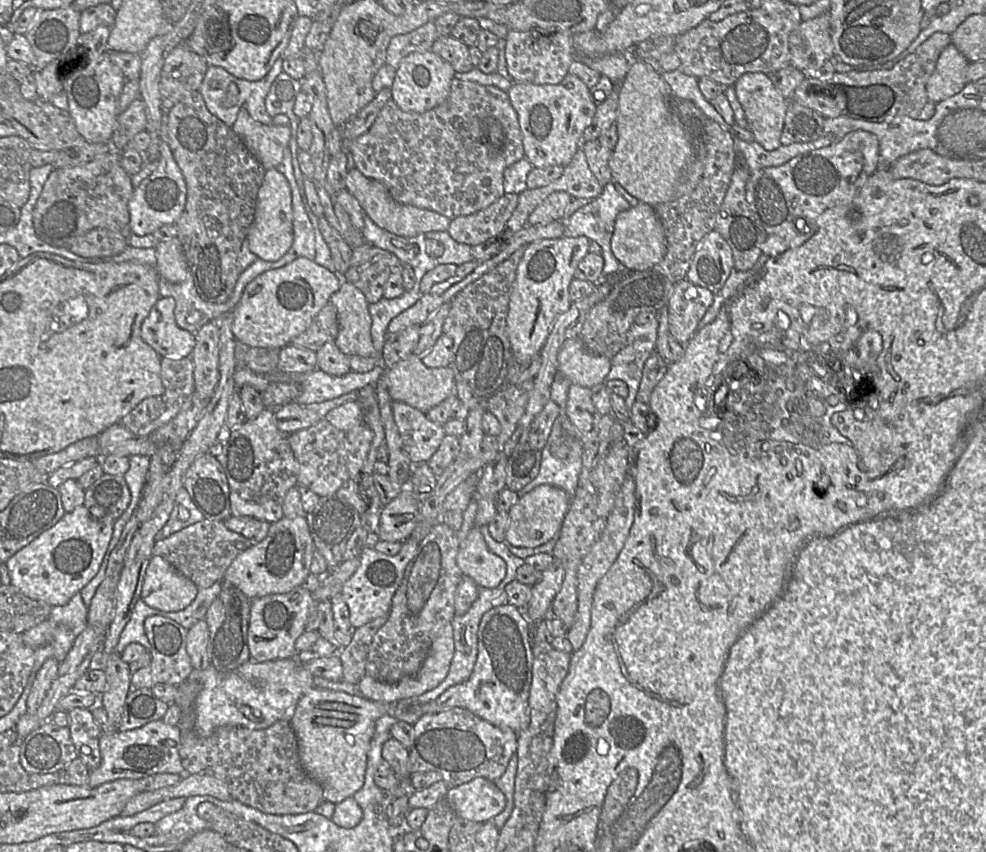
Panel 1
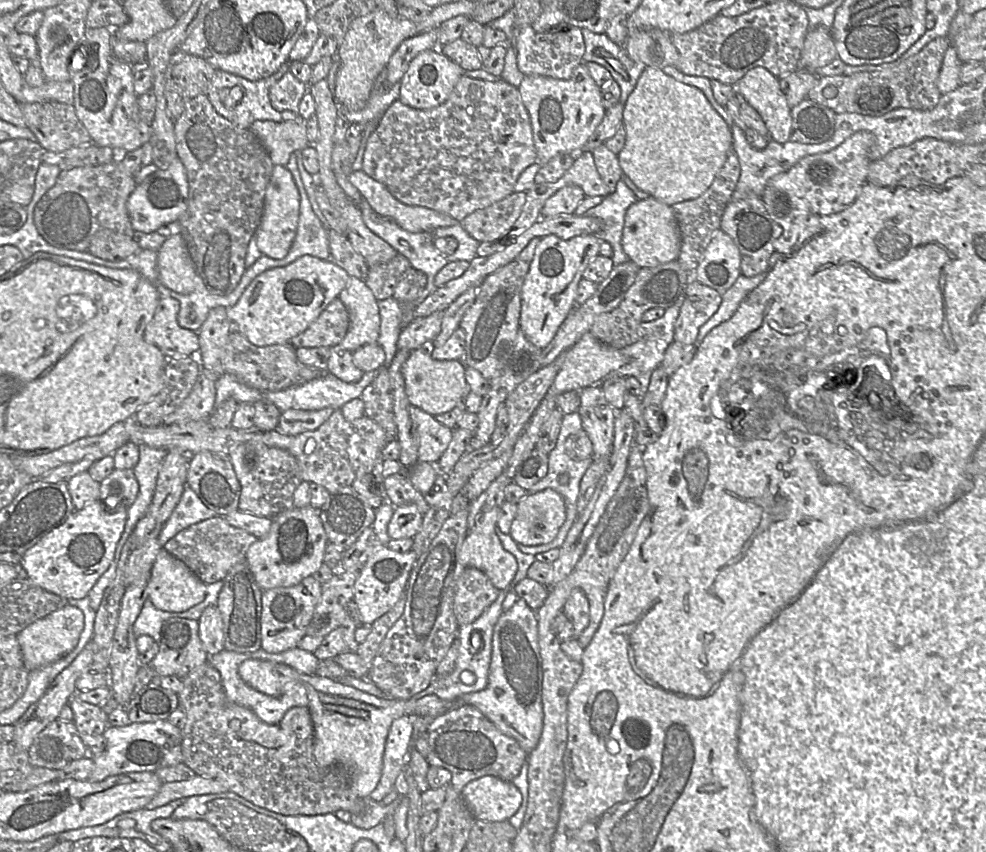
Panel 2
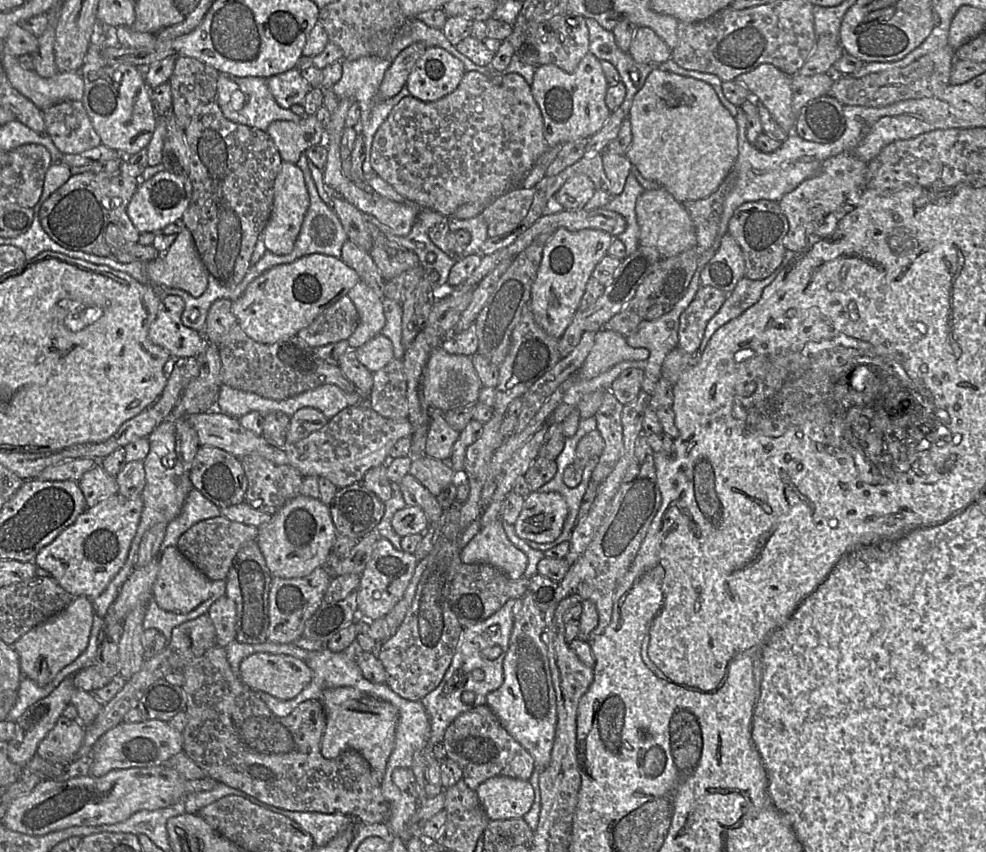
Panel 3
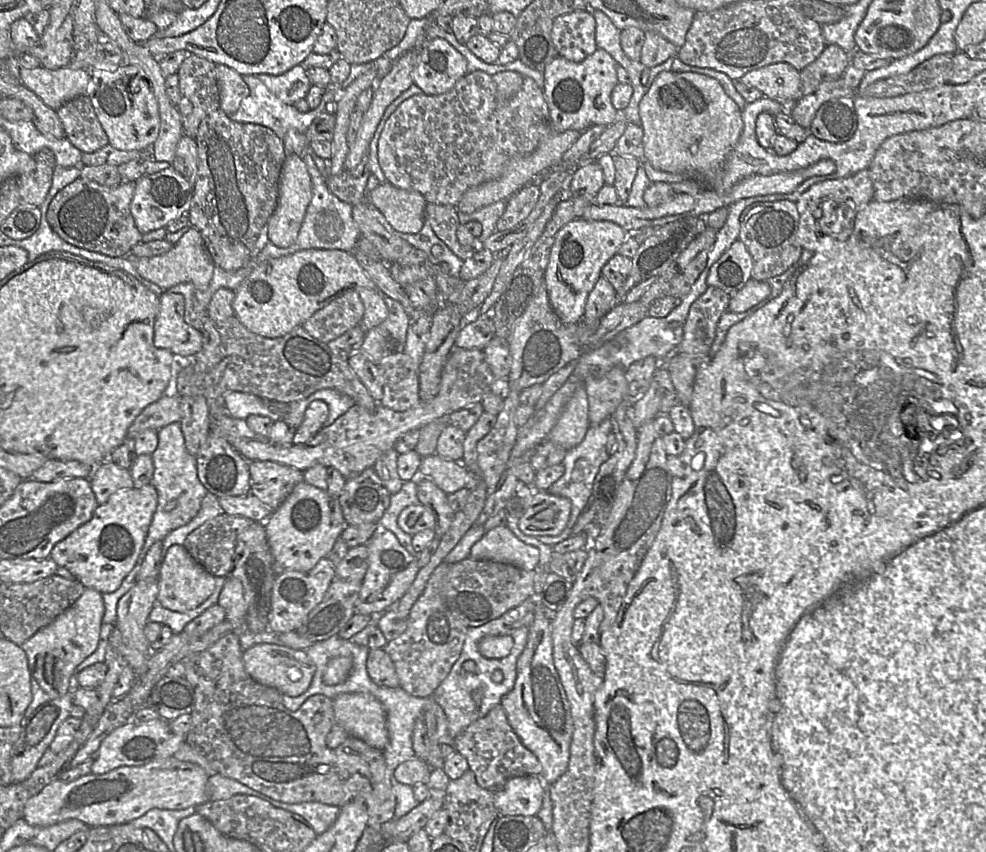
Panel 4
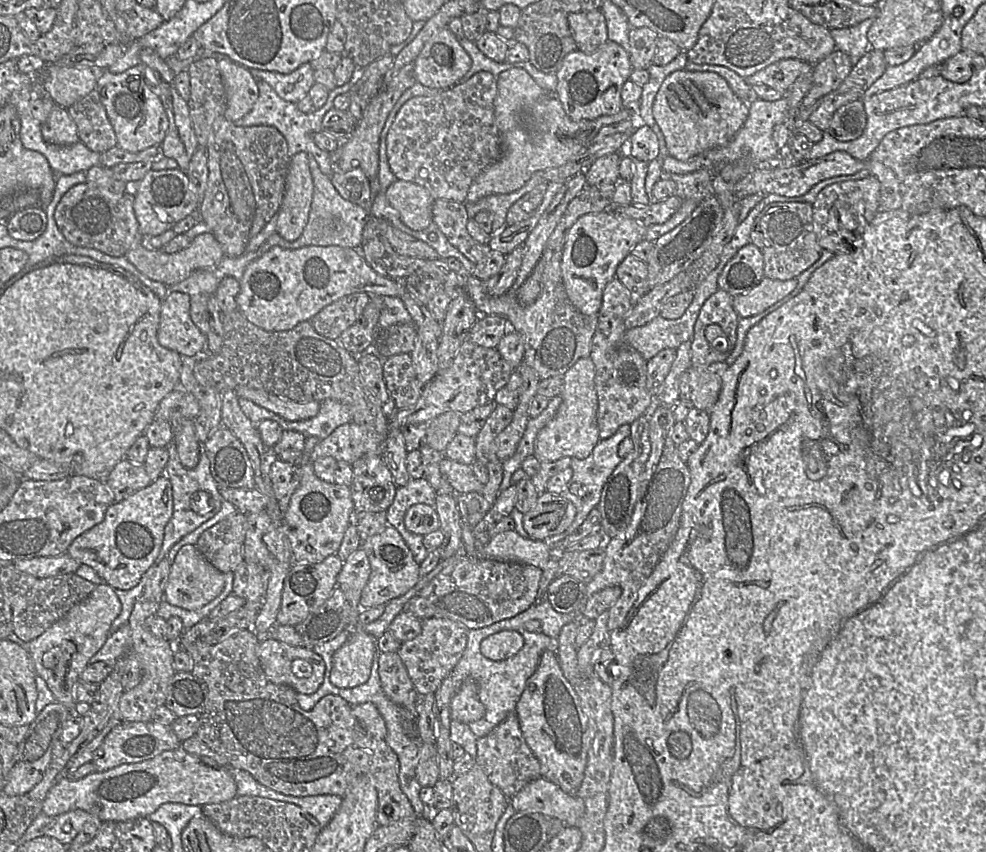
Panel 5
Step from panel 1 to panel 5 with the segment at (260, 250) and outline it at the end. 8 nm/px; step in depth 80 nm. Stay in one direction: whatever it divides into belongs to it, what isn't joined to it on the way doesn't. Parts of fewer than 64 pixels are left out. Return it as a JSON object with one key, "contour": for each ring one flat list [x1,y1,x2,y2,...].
{"contour":[[309,154,290,157,284,197,277,213,276,232,287,241,298,239,307,225,314,194]]}

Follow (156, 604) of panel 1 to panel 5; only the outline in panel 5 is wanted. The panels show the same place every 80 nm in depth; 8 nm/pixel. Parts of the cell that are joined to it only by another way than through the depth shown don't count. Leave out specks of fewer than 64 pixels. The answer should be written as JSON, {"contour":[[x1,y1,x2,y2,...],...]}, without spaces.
{"contour":[[184,545,178,550,171,564,169,578,163,593,163,601,186,610,195,610,218,596,224,585,224,574,207,561,195,545]]}

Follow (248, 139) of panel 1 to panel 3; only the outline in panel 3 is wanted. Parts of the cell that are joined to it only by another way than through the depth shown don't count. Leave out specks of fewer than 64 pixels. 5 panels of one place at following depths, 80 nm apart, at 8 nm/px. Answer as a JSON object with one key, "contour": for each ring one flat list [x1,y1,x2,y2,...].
{"contour":[[315,115,303,117,299,122,274,121,266,132,273,139,284,162,296,164,308,147,321,144,323,138,327,146,325,124]]}

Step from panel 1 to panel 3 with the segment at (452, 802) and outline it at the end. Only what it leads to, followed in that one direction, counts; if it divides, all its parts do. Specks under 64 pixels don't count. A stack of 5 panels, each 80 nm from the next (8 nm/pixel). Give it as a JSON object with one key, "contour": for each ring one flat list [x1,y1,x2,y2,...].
{"contour":[[492,777,475,790,490,820,523,818,535,801,535,791,528,780]]}

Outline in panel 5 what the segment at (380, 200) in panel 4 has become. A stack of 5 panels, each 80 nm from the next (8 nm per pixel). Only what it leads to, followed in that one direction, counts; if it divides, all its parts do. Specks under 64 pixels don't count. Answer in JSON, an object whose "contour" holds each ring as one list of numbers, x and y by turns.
{"contour":[[396,180,387,188,385,196,411,230,422,231,433,222,432,209,436,200,425,187]]}

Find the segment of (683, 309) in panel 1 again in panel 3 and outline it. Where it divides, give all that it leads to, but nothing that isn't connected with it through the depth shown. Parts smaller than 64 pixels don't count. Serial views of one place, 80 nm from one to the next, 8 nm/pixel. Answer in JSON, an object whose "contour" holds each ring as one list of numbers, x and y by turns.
{"contour":[[701,285,679,320,678,347,687,353,699,350,706,326,726,301,727,294,717,288]]}

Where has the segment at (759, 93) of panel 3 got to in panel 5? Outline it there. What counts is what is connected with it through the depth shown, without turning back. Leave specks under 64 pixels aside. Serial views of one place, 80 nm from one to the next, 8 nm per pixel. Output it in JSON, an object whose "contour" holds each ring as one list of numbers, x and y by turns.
{"contour":[[782,59,746,78,749,85,767,85,780,92,788,92,796,79,809,68,798,59]]}

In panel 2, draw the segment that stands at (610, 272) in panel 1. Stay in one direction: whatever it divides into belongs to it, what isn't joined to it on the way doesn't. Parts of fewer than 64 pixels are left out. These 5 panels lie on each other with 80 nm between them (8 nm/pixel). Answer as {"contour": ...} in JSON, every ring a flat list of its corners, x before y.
{"contour":[[620,180,614,192,605,196,602,202,587,210,583,215,601,218,605,222,602,231,594,234,613,248,612,261,615,266,628,261,628,256,622,248,622,233,627,209,637,201,635,193]]}

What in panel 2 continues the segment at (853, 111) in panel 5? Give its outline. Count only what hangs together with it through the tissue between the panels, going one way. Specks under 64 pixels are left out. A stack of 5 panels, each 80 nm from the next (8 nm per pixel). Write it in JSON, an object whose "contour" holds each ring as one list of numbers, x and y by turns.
{"contour":[[805,99,791,108,792,128,789,141,820,144,835,130,836,113,817,102]]}

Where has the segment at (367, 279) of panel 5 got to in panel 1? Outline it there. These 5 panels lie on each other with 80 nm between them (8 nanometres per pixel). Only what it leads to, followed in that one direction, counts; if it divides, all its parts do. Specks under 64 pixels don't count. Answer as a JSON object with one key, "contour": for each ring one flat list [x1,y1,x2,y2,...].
{"contour":[[306,257,266,271,245,287,241,299,230,313,231,331,236,340,248,346,281,349,310,326,340,285,335,272]]}

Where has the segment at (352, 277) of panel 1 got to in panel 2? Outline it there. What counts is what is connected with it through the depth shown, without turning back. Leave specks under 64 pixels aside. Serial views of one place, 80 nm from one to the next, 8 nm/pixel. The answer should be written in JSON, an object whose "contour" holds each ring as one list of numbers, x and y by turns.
{"contour":[[398,254,387,263,371,266,364,282,378,301,392,298,397,283,411,267,409,260]]}

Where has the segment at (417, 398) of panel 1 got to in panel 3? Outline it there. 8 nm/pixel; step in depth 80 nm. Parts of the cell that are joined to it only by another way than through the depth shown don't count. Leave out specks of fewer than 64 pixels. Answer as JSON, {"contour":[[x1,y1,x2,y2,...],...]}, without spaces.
{"contour":[[442,348,431,353,421,379,423,398,431,407,444,413,466,405,475,405,480,389,481,383,469,356,450,354]]}

